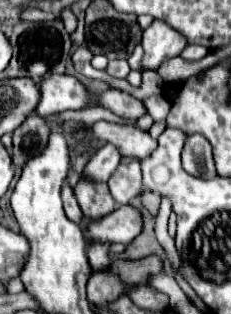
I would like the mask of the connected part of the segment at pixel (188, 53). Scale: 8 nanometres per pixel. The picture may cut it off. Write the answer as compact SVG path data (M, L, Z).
M187 45L180 56L187 60L200 60L208 54L208 49L201 45Z

